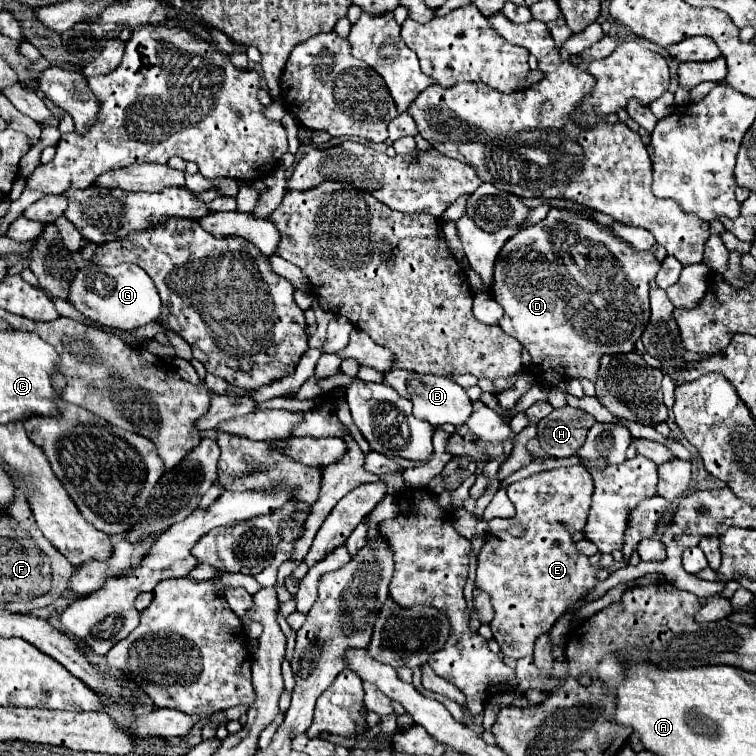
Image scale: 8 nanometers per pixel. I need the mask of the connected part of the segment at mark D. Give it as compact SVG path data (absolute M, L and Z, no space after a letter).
M551 207L543 221L517 231L497 255L491 295L505 311L499 327L523 343L531 353L535 371L551 367L567 379L585 377L595 381L601 355L629 353L635 349L633 343L641 337L649 321L649 283L659 269L661 261L651 251L633 249L593 219Z

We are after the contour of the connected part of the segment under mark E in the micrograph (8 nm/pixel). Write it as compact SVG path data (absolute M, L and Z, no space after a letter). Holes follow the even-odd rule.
M583 465L559 467L559 469L535 473L527 479L511 483L507 487L507 495L509 495L511 503L515 505L517 513L511 519L495 517L489 521L489 529L485 533L483 547L477 555L475 585L481 591L489 593L489 597L491 597L491 605L495 609L495 617L489 623L489 627L493 631L493 639L499 643L505 657L519 659L519 657L531 655L535 639L539 635L547 633L553 627L553 623L569 607L573 607L577 601L585 599L593 591L593 587L599 583L597 573L601 567L591 565L589 557L583 555L581 551L577 551L575 541L573 541L573 533L583 531L583 527L585 527L587 511L589 511L591 495L593 495L593 479ZM513 523L521 523L525 527L525 535L521 539L507 533L507 527Z

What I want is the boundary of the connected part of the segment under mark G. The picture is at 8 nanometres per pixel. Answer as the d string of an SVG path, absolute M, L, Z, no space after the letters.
M121 263L113 267L93 265L87 269L81 269L71 283L69 303L85 317L101 325L117 327L125 331L133 331L137 327L157 321L163 309L163 303L159 299L159 293L151 277L139 265L133 265L133 263Z

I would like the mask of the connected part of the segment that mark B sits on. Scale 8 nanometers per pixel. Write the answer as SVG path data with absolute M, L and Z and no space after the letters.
M393 369L384 375L383 383L397 391L402 397L409 399L413 403L413 413L435 427L443 423L463 425L473 411L473 401L469 399L467 391L459 383L453 381L453 375L431 375L431 373Z

